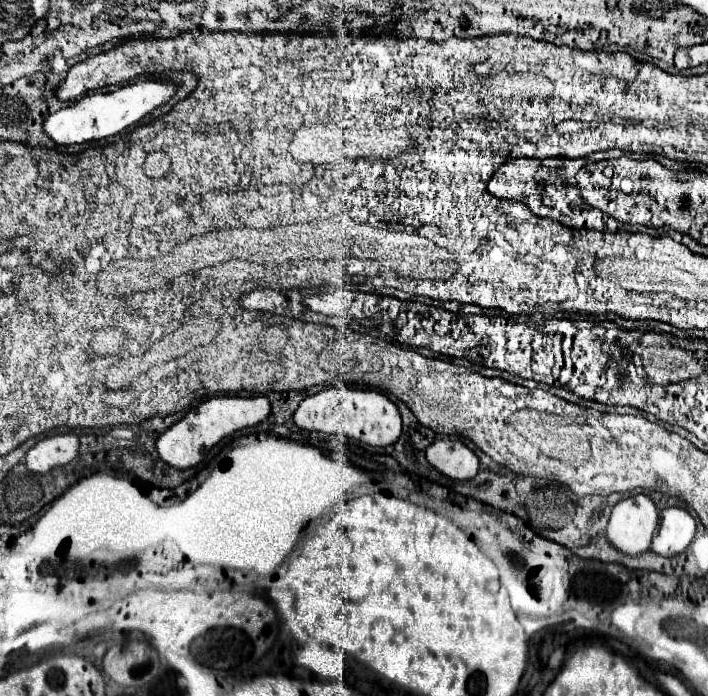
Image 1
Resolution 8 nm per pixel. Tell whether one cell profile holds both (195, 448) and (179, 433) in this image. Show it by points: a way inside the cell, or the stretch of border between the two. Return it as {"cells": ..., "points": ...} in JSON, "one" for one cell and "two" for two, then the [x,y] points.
{"cells":"one","points":[[193,449]]}

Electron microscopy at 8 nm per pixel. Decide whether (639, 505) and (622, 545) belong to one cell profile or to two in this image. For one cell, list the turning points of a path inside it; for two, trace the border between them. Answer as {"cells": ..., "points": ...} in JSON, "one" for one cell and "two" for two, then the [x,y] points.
{"cells":"one","points":[[633,524]]}

